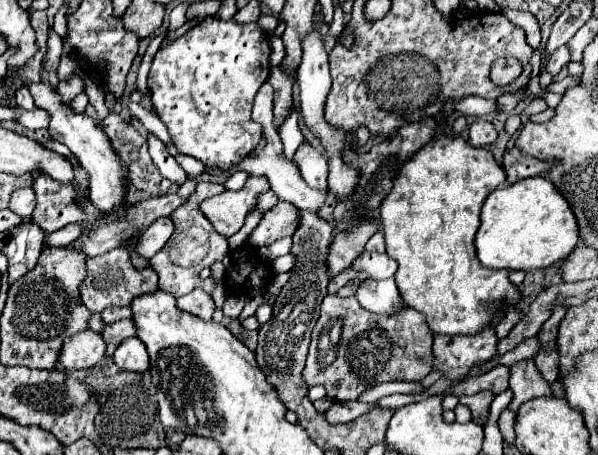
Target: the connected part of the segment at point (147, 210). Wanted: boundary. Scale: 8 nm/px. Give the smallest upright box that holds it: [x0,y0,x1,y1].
[73,179,197,257]

